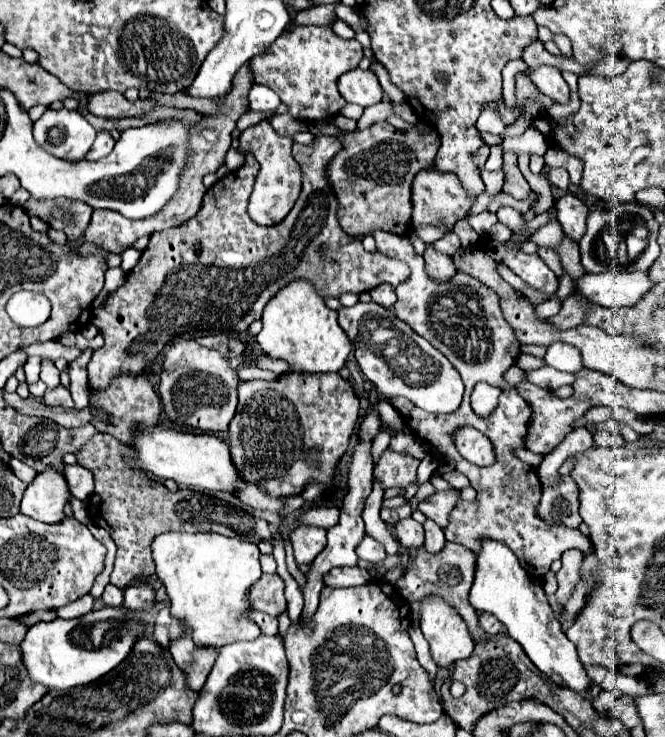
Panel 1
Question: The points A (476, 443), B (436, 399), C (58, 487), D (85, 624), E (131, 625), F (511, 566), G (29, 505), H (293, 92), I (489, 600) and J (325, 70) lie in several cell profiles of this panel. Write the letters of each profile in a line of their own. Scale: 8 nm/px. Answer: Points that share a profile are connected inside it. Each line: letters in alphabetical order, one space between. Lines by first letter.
A
B
C G
D E
F I
H J

